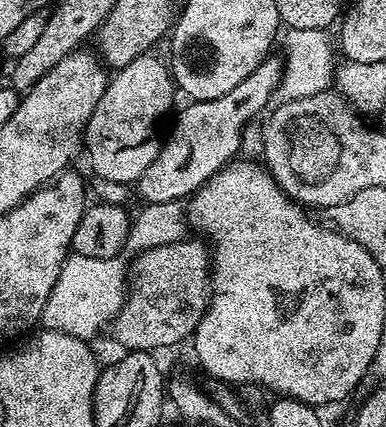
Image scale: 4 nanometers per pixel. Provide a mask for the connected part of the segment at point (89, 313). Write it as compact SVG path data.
M71 254L66 257L56 286L52 286L52 294L48 294L48 302L42 311L41 327L52 332L63 332L87 342L93 341L93 336L102 328L102 304L110 304L111 313L117 314L126 298L127 287L128 264L125 259L122 261L122 258L118 256L79 256Z

